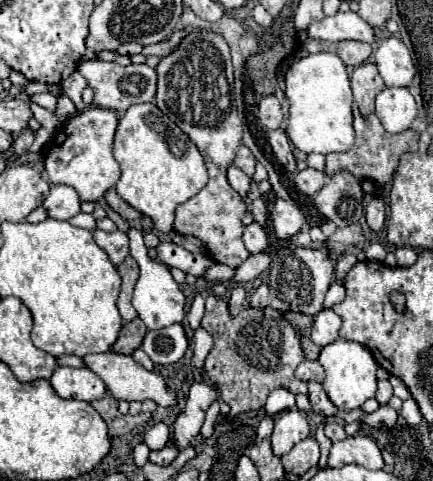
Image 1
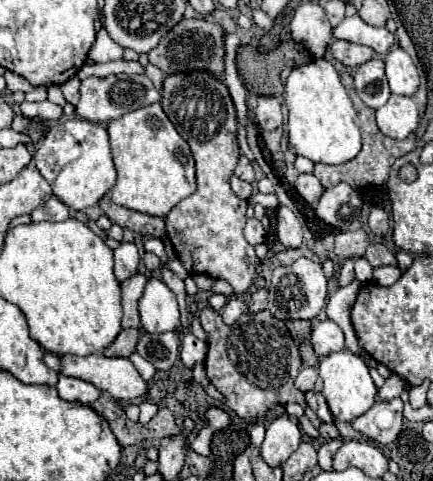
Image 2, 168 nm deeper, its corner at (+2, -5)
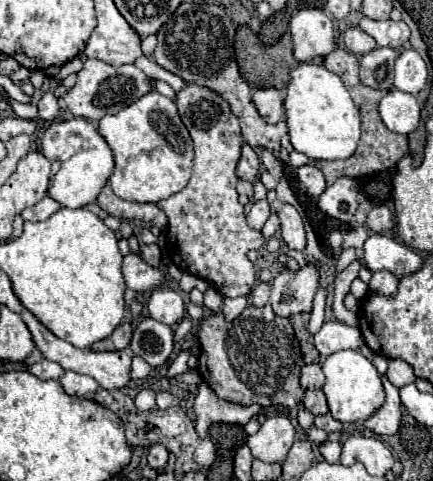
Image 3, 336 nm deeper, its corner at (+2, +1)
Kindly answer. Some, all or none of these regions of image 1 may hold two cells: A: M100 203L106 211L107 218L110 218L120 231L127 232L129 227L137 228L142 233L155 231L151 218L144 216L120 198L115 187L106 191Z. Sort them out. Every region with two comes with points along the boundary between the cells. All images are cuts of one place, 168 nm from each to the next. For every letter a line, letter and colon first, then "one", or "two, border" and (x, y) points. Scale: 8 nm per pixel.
A: two, border (103, 200), (117, 213), (129, 226)

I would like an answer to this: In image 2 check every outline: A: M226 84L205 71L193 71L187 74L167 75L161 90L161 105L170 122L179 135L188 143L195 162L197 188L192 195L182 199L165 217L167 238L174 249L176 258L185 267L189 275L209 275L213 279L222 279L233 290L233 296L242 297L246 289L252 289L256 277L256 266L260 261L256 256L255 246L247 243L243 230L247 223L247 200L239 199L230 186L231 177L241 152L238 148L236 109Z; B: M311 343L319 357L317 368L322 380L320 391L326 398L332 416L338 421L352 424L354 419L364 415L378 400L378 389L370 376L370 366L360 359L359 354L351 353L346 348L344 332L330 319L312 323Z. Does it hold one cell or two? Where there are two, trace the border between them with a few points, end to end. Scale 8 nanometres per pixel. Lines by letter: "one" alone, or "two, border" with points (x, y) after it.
A: one
B: two, border (347, 348), (330, 352), (319, 358)

